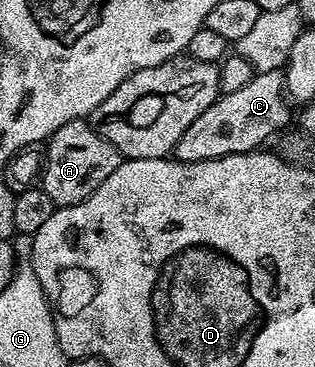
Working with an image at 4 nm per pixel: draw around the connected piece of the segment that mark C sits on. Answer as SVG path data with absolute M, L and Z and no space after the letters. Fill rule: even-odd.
M281 70L254 73L251 84L239 88L239 92L221 94L211 104L211 108L203 112L203 116L195 116L195 120L191 120L187 132L179 136L179 144L175 144L172 157L178 162L215 160L219 156L246 154L264 147L265 141L276 130L288 124L288 105L285 75Z

